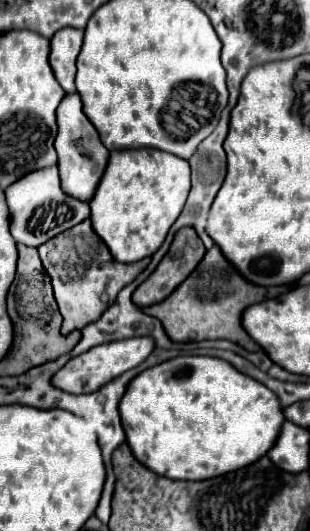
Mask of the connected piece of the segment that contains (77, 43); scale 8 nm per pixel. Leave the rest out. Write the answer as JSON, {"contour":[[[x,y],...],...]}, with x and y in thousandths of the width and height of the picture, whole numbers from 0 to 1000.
{"contour":[[[235,51],[190,55],[165,70],[165,104],[158,122],[177,137],[177,149],[210,168],[210,175],[242,171],[242,111],[268,85],[268,58],[242,58]]]}

